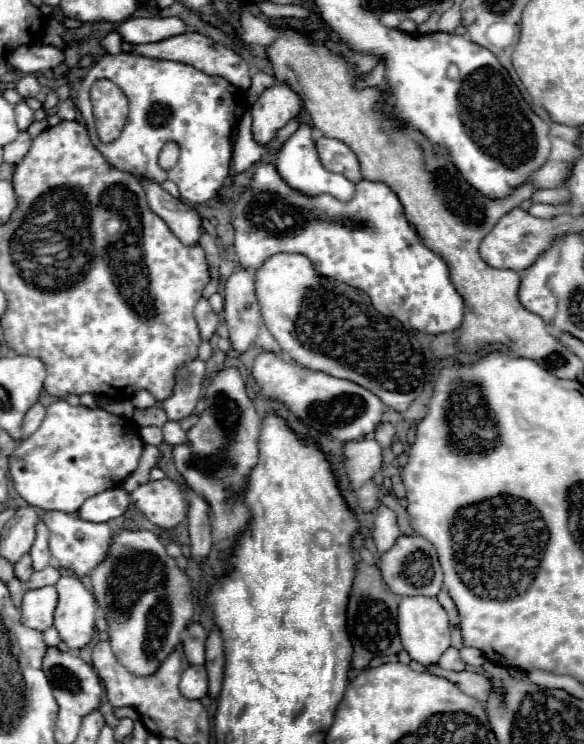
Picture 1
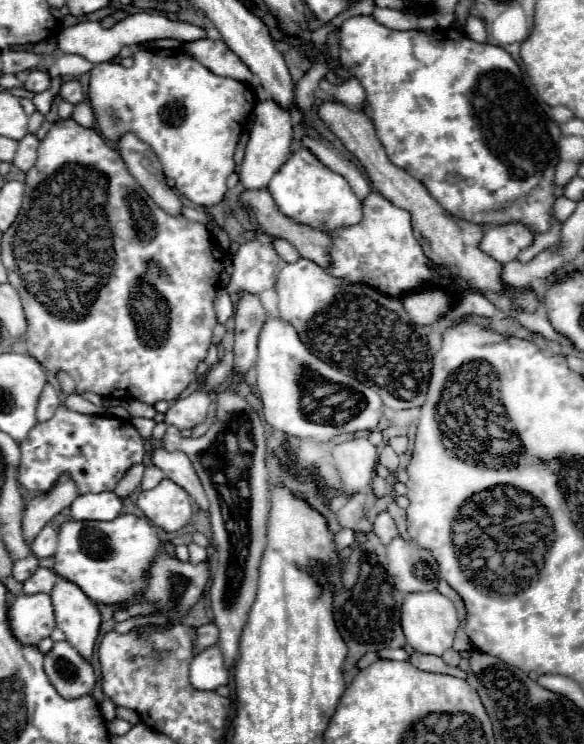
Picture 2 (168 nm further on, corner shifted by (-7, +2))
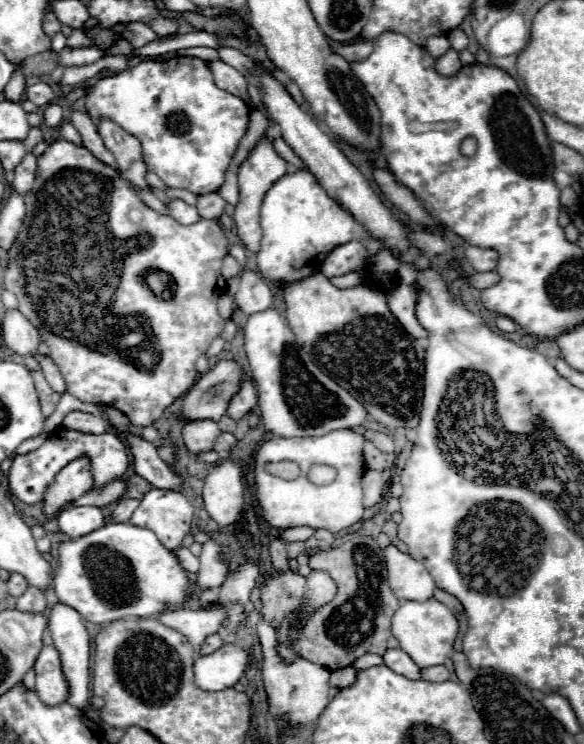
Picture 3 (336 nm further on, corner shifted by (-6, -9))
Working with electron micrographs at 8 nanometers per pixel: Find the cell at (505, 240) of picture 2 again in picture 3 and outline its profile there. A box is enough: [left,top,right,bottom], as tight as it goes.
[465,245,499,271]

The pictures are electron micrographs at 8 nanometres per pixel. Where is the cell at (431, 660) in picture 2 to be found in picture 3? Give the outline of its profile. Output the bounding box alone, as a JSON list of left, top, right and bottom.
[383,649,419,679]

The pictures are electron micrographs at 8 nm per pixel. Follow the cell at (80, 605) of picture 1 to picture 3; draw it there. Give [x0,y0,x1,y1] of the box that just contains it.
[49,603,101,723]

